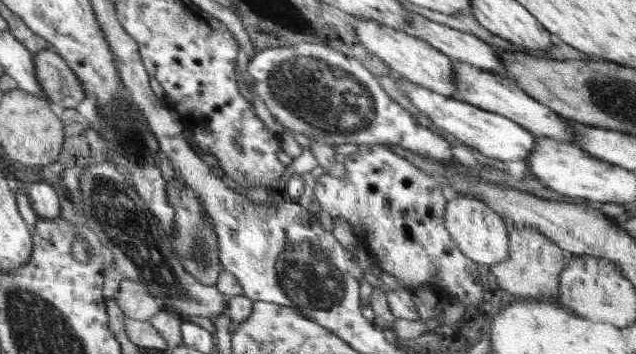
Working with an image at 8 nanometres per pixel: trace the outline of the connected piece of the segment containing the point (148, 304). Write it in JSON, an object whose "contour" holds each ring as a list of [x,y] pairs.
{"contour":[[[123,279],[120,282],[115,299],[125,316],[138,321],[146,321],[163,310],[161,301],[142,284],[131,279]]]}

